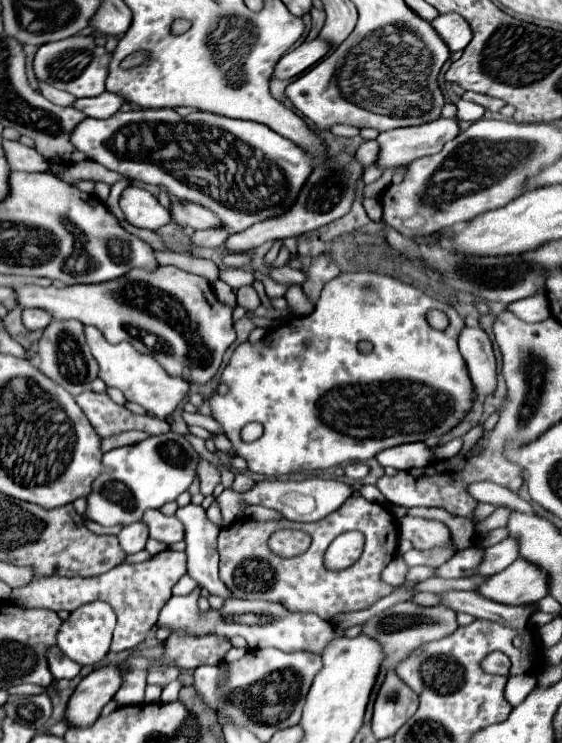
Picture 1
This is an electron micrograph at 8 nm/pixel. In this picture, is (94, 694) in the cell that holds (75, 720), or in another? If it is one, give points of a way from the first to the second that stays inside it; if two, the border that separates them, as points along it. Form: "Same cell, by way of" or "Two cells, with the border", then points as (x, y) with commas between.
Same cell, by way of (80, 706)

